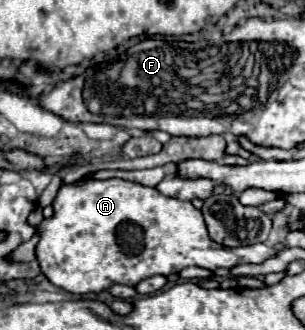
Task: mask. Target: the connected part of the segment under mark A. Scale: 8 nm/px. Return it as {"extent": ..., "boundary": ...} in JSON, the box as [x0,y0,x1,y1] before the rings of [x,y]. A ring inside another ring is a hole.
{"extent":[36,179,276,295],"boundary":[[[88,179],[84,183],[62,185],[56,193],[56,199],[52,201],[52,209],[54,215],[50,219],[44,219],[36,227],[36,231],[40,233],[36,245],[36,261],[40,265],[40,271],[54,285],[80,295],[98,293],[110,289],[116,283],[136,285],[152,275],[168,277],[172,273],[180,273],[184,267],[190,265],[214,271],[218,267],[234,267],[240,263],[262,263],[276,253],[276,249],[266,243],[254,243],[244,247],[224,247],[220,243],[214,243],[208,235],[200,209],[196,209],[190,201],[164,197],[152,187],[144,187],[124,179]]]}

